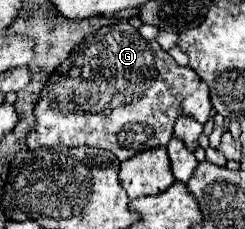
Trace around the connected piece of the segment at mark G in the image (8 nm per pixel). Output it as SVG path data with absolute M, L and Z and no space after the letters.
M127 20L109 24L87 36L73 48L71 56L59 64L43 86L35 104L35 128L27 134L31 150L39 146L95 146L113 152L119 160L127 160L139 152L167 146L171 140L173 124L179 116L191 116L199 124L209 120L211 98L209 88L199 80L197 72L179 66L157 40L145 40Z

